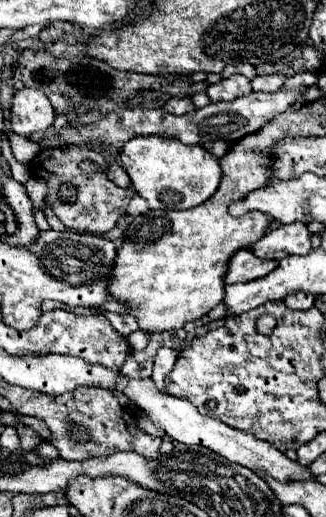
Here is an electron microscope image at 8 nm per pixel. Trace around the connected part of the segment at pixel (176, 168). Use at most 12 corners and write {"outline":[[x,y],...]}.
{"outline":[[135,136],[119,150],[149,208],[187,210],[215,192],[203,146]]}

